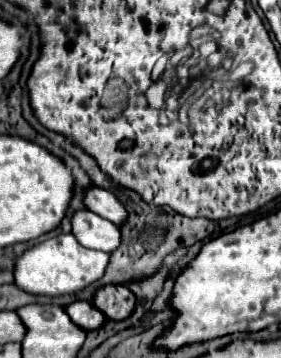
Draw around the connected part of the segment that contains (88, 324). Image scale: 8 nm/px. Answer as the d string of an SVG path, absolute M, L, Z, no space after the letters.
M74 301L70 305L64 307L64 311L70 315L70 319L82 327L84 331L92 331L102 327L104 323L104 315L100 311L94 311L94 305L90 305L88 301Z

